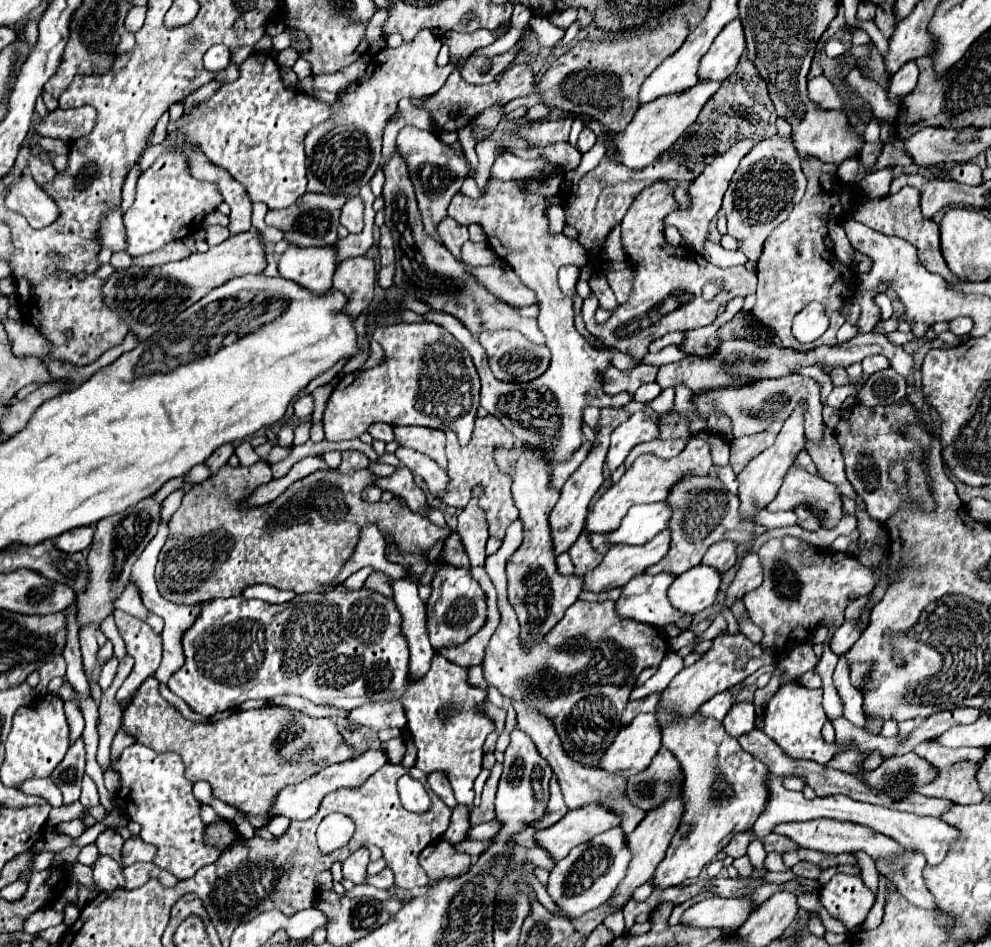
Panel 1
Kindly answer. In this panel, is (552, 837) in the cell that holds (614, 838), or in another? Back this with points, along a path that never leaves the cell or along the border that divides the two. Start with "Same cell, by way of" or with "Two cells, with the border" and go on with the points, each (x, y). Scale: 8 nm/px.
Two cells, with the border (555, 862), (561, 861), (574, 847), (587, 843), (596, 835), (608, 831), (612, 827), (620, 826)

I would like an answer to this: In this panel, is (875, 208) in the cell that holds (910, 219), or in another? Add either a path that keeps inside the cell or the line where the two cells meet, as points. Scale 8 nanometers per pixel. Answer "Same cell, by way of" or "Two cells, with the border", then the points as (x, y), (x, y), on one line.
Same cell, by way of (895, 209)

